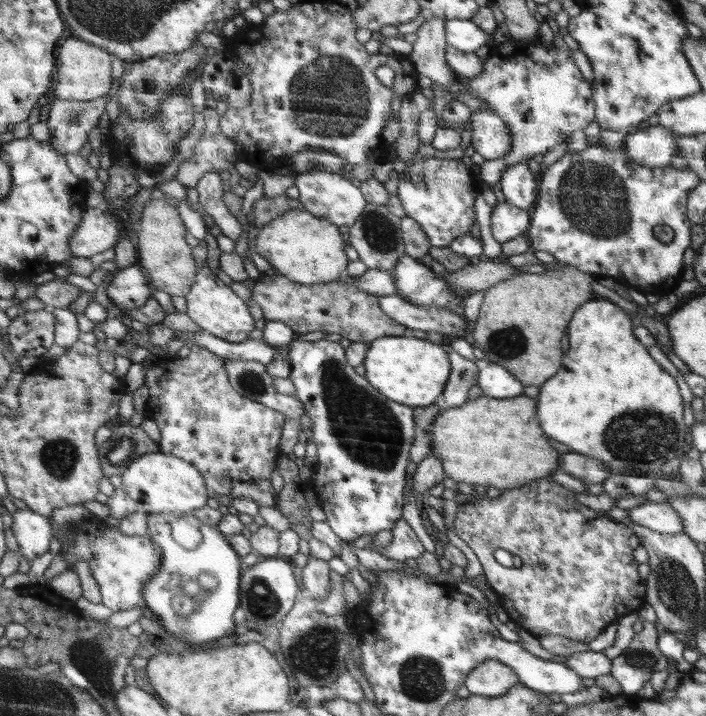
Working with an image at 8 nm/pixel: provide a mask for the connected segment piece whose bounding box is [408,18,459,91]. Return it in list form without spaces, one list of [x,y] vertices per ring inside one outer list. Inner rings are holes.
[[[432,18],[424,22],[424,25],[415,34],[418,36],[418,39],[413,45],[413,52],[408,55],[408,58],[420,75],[428,77],[438,86],[442,86],[444,90],[449,91],[450,86],[454,85],[459,80],[459,77],[446,63],[445,51],[448,45],[445,40],[445,21],[440,18]]]

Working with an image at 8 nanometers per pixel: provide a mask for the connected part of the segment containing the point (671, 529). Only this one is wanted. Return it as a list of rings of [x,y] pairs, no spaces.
[[[646,502],[642,506],[627,510],[632,522],[646,526],[661,534],[678,535],[684,533],[684,522],[669,504]]]

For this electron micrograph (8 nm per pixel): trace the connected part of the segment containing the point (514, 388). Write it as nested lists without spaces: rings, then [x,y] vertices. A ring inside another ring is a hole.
[[[476,360],[479,366],[480,385],[484,395],[492,398],[512,398],[524,392],[524,384],[516,380],[516,377],[508,369],[486,360]]]

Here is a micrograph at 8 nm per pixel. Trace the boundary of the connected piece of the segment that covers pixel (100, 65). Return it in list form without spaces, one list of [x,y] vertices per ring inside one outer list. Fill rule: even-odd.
[[[66,37],[60,48],[60,66],[57,84],[52,97],[77,101],[90,101],[104,97],[112,88],[112,70],[110,70],[110,53],[98,46],[88,46],[88,42],[73,37]]]

